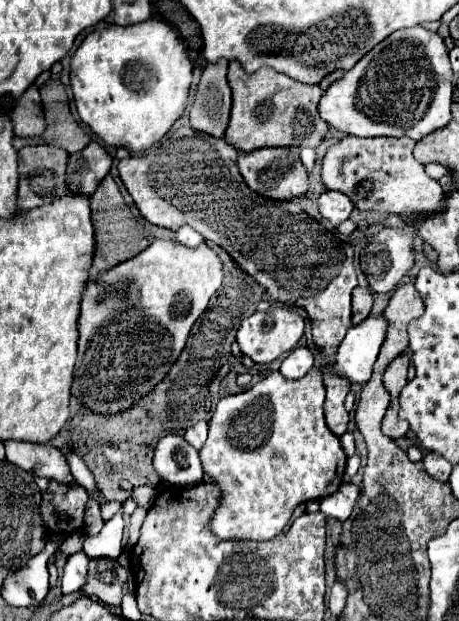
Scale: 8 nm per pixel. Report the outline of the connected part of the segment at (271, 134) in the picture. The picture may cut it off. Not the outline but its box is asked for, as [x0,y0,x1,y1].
[224,60,328,152]

